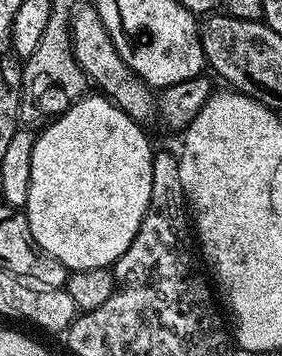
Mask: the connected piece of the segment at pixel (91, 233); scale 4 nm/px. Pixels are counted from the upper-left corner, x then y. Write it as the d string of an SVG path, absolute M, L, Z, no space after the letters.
M85 96L63 114L53 117L44 131L36 134L30 156L26 213L33 240L71 272L103 270L130 248L148 211L152 187L154 146L144 135L145 127L104 96Z

